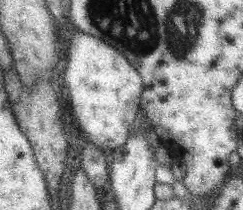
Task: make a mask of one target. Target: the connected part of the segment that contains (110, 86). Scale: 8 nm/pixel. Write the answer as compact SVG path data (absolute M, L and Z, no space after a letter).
M77 30L68 42L63 77L69 91L69 111L79 127L77 131L93 143L105 143L111 149L122 146L140 108L141 76L118 49L95 36Z

